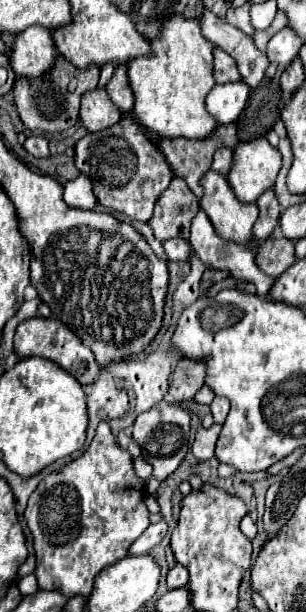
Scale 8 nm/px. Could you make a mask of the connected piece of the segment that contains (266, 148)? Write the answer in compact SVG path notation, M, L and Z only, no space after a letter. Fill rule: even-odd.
M265 138L241 142L237 148L237 160L227 180L241 202L255 204L257 198L273 188L281 170L281 154Z

